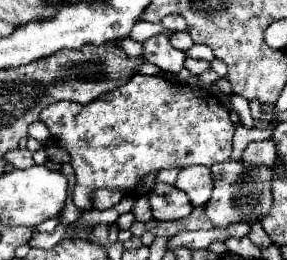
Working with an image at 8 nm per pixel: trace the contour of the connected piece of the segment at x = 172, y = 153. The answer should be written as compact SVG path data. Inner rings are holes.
M133 75L131 81L99 95L87 105L57 101L47 105L39 117L71 153L77 185L73 201L83 211L91 209L91 191L99 187L133 193L139 179L149 171L189 167L227 161L235 127L221 101L211 95L187 91L187 85L169 83L159 75Z

